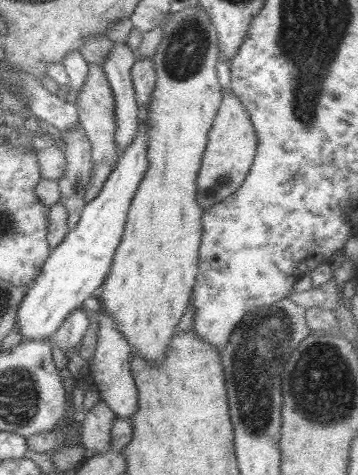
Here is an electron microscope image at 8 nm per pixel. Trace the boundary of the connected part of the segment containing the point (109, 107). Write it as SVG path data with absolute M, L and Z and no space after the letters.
M88 63L89 72L85 84L80 88L77 95L78 122L91 145L91 156L93 161L92 177L85 193L85 202L91 202L101 190L109 173L117 164L119 158L118 146L114 143L116 125L116 100L109 86L105 71L101 65Z

